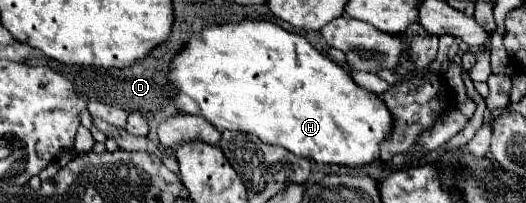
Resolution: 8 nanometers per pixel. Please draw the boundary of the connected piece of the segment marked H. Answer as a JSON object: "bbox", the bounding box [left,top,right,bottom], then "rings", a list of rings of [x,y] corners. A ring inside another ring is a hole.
{"bbox":[166,21,392,167],"rings":[[[240,21],[240,23],[226,23],[226,25],[208,25],[202,29],[200,35],[192,35],[186,45],[182,47],[182,51],[172,59],[172,65],[166,73],[168,83],[174,85],[176,89],[176,109],[178,113],[186,113],[186,115],[200,115],[204,117],[208,123],[212,123],[218,131],[244,131],[244,133],[254,133],[258,135],[264,143],[272,143],[272,145],[282,145],[288,151],[312,159],[316,163],[322,165],[344,165],[344,167],[358,167],[358,165],[366,165],[376,157],[376,147],[380,147],[380,139],[384,139],[384,135],[388,135],[388,127],[392,127],[392,119],[388,119],[388,109],[384,107],[384,103],[380,103],[378,95],[372,91],[362,91],[362,87],[356,87],[356,83],[352,83],[352,77],[334,61],[330,61],[326,55],[322,55],[320,51],[316,51],[302,35],[290,33],[286,29],[282,29],[276,23],[270,21]]]}

